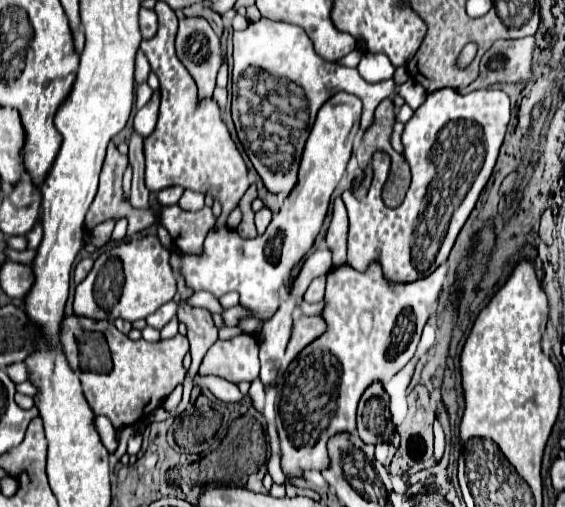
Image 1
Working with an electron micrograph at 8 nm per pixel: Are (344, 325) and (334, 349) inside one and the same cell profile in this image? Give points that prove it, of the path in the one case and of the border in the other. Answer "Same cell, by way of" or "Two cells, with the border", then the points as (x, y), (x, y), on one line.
Same cell, by way of (335, 349)

